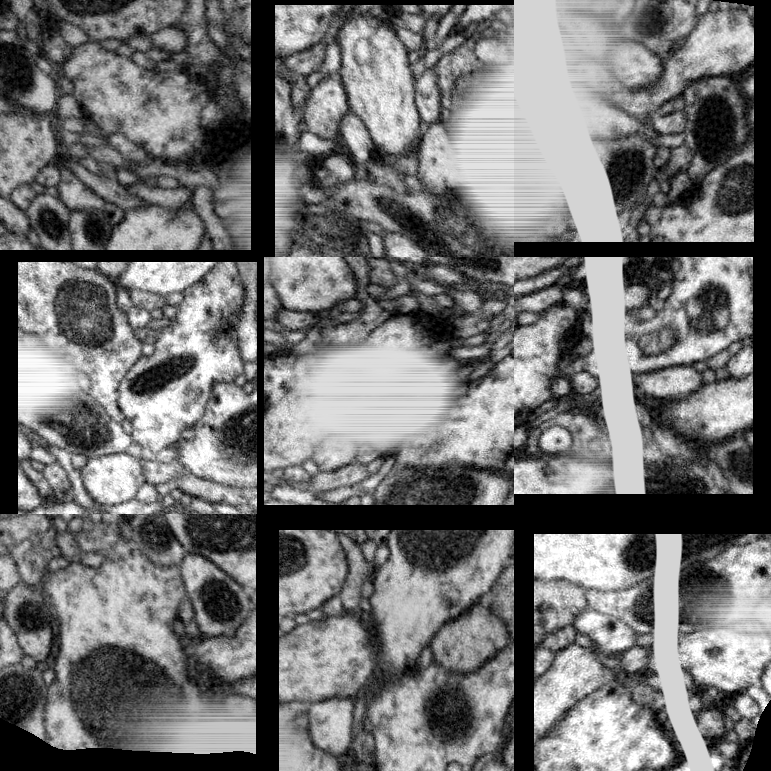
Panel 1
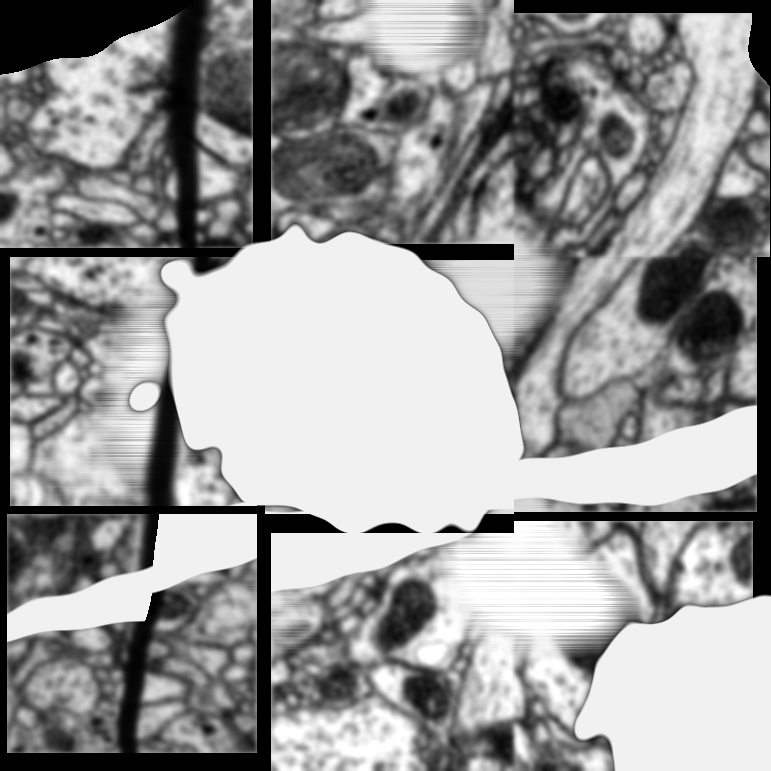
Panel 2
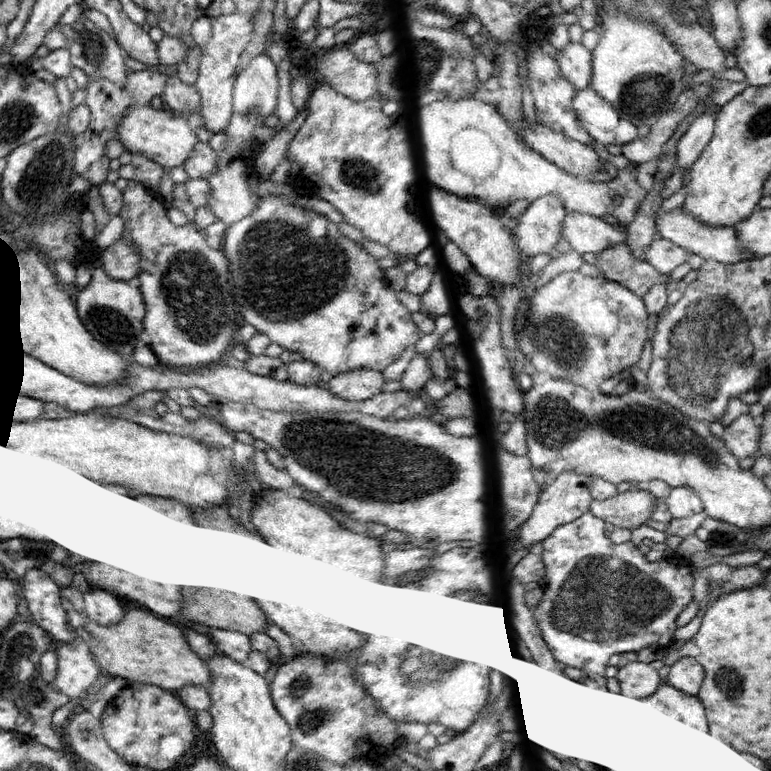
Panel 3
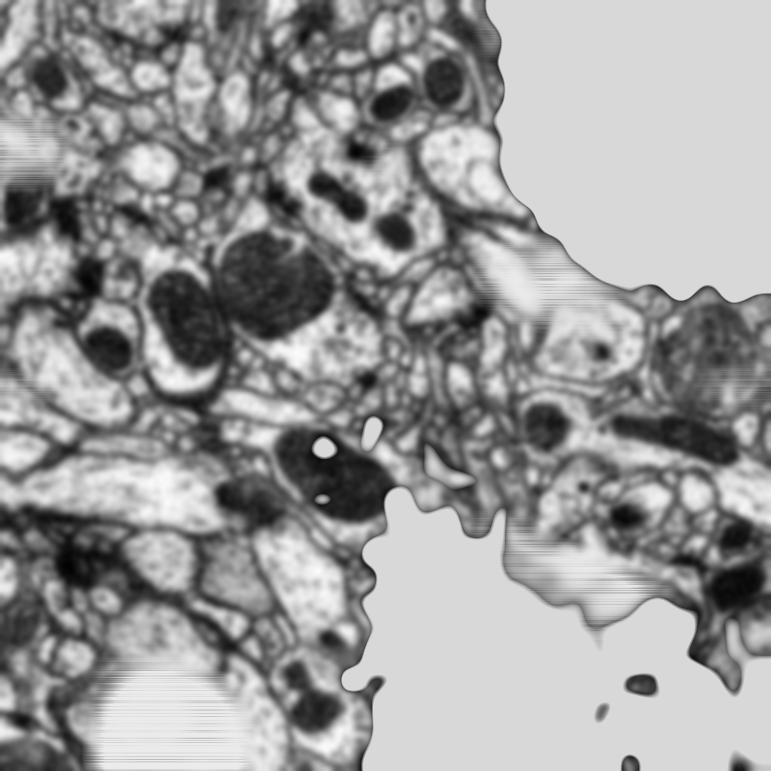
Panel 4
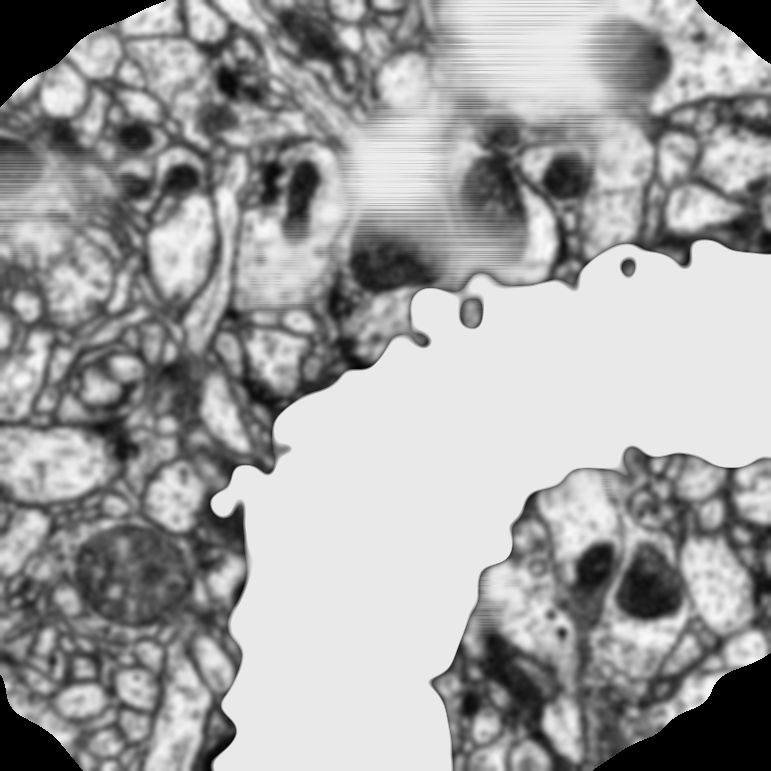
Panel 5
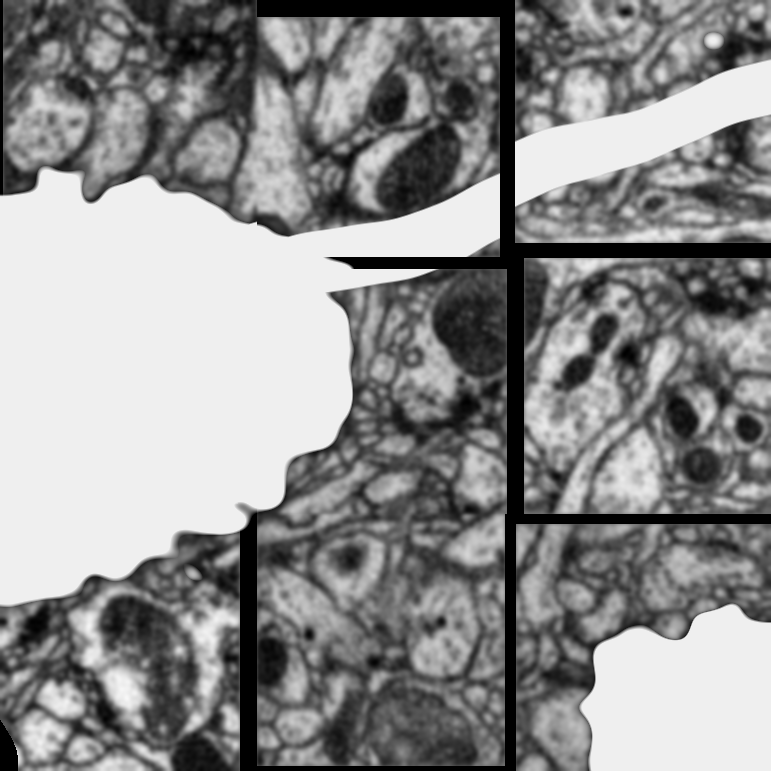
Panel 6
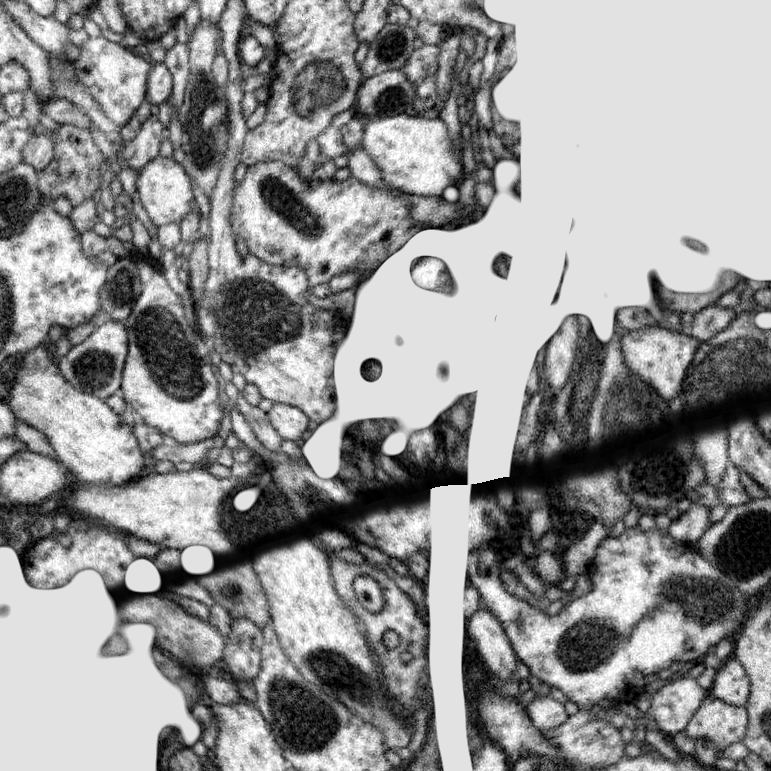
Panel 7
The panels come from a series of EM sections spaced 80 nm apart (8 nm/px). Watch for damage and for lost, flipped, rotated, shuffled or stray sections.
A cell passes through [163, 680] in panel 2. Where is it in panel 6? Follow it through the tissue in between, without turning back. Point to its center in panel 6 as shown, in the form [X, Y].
[682, 59]

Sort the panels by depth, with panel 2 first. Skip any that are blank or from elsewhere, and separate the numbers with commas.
2, 1, 7, 5, 6, 4, 3

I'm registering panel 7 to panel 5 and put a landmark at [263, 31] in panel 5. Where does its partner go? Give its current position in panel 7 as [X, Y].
[232, 50]

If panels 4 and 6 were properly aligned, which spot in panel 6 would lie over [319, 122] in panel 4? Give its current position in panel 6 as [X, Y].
[663, 321]

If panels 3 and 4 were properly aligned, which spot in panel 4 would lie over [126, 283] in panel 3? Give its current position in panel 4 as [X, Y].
[121, 304]

